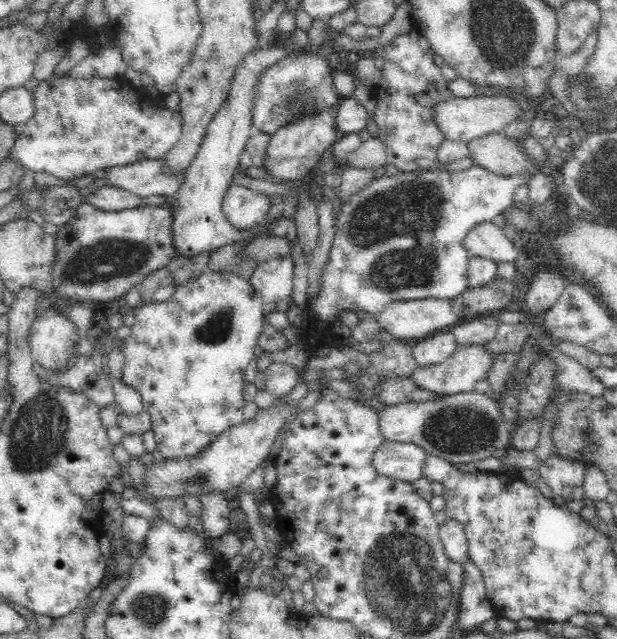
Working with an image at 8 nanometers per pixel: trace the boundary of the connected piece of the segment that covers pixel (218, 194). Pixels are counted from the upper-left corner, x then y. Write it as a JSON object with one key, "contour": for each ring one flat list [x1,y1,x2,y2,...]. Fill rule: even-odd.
{"contour":[[297,26,289,33,277,33,268,43,263,43,260,47,248,52,236,65,229,82,228,94,207,126,204,141,198,154,186,170,184,184,180,186,180,190,174,196,169,198,170,205,172,205,172,217,174,217,174,220,172,220,172,239,174,239,176,255,178,253,191,255,214,251,226,246,226,244,248,241,260,235,274,235,286,239,294,271,292,301,302,308,306,306,308,300,309,263,297,237,294,220,282,215,267,224,258,225,256,228,238,230,226,220,222,212,222,206,227,188,231,185,233,172,239,168,241,152,255,131,252,126,252,110,254,110,254,98,256,98,258,82,270,66,278,64,284,58,298,54,302,50,309,49,310,38,307,35,308,32]]}

